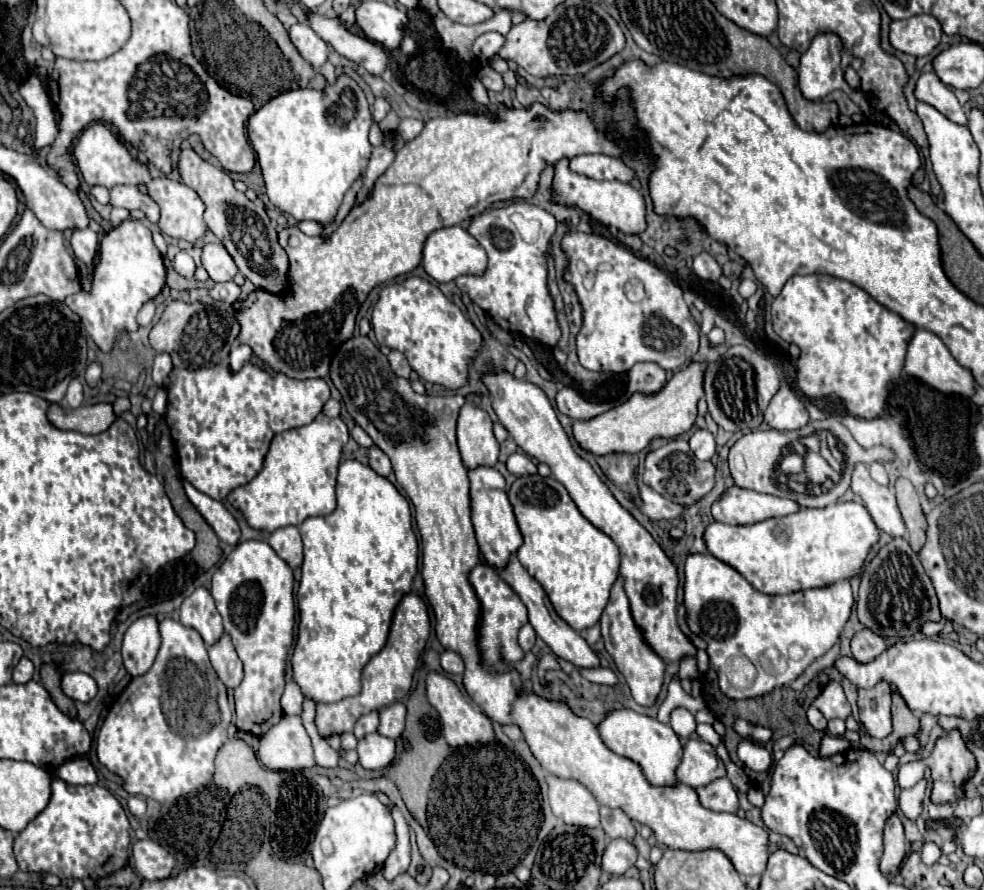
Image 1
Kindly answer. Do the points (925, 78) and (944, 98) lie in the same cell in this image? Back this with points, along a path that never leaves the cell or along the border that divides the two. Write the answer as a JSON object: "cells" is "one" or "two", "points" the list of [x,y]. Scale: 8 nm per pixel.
{"cells":"one","points":[[934,82]]}

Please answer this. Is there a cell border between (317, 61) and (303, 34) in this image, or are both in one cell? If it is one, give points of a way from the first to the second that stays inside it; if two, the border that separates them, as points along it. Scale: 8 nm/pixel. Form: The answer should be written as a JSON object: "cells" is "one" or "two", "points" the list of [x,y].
{"cells":"one","points":[[305,48]]}

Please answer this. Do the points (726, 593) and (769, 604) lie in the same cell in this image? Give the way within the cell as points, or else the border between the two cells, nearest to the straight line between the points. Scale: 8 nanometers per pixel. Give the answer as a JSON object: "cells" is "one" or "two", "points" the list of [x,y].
{"cells":"one","points":[[744,606]]}

